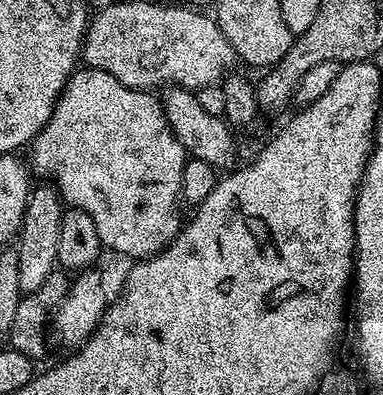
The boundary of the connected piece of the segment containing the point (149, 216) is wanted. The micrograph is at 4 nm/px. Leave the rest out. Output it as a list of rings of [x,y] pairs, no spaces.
[[[86,66],[84,69],[78,69],[73,72],[72,77],[67,81],[67,85],[63,88],[45,128],[33,138],[31,150],[28,152],[30,155],[27,155],[32,170],[36,174],[38,171],[42,175],[42,180],[56,181],[59,184],[60,196],[70,208],[83,209],[92,217],[95,221],[95,227],[99,229],[102,248],[109,250],[110,247],[111,250],[118,251],[121,255],[130,255],[130,260],[133,261],[158,255],[168,243],[173,242],[173,238],[180,233],[183,226],[183,218],[181,219],[180,213],[177,212],[177,203],[179,204],[181,196],[181,178],[187,162],[187,152],[183,144],[175,137],[175,133],[167,121],[162,102],[158,99],[158,96],[156,99],[153,95],[156,94],[145,89],[125,87],[115,77],[111,77],[111,73],[103,73],[94,67]]]

